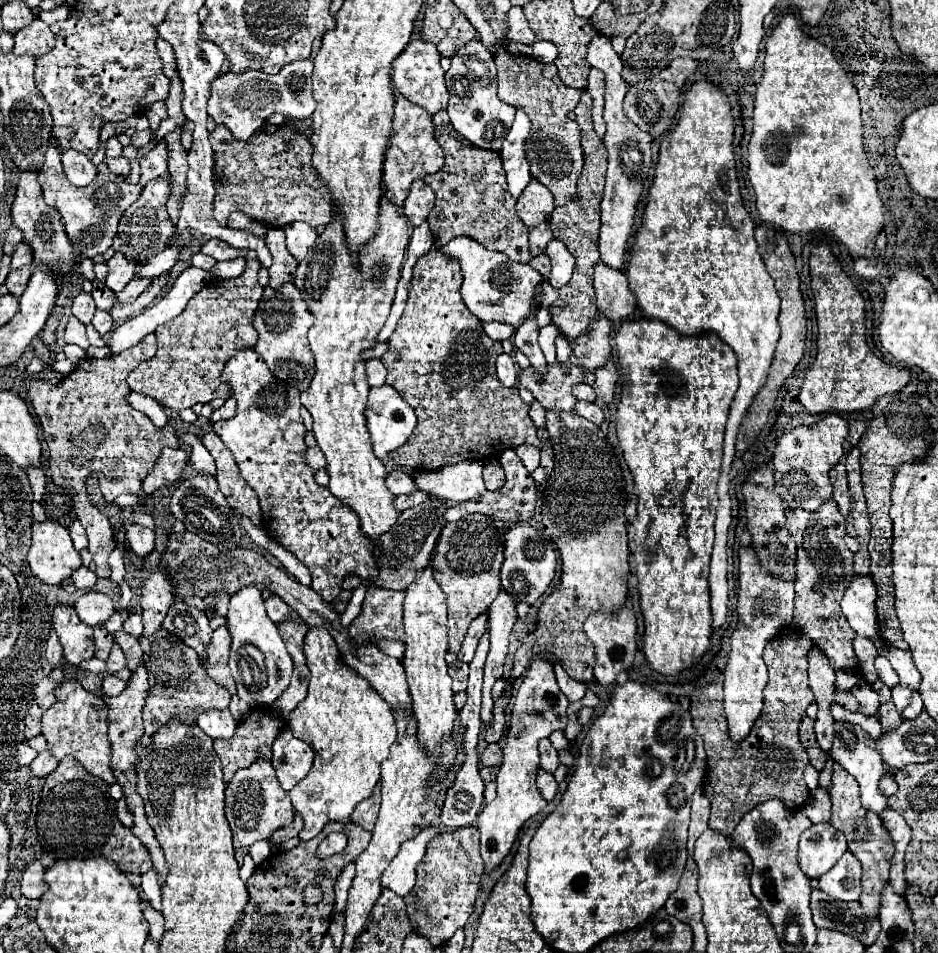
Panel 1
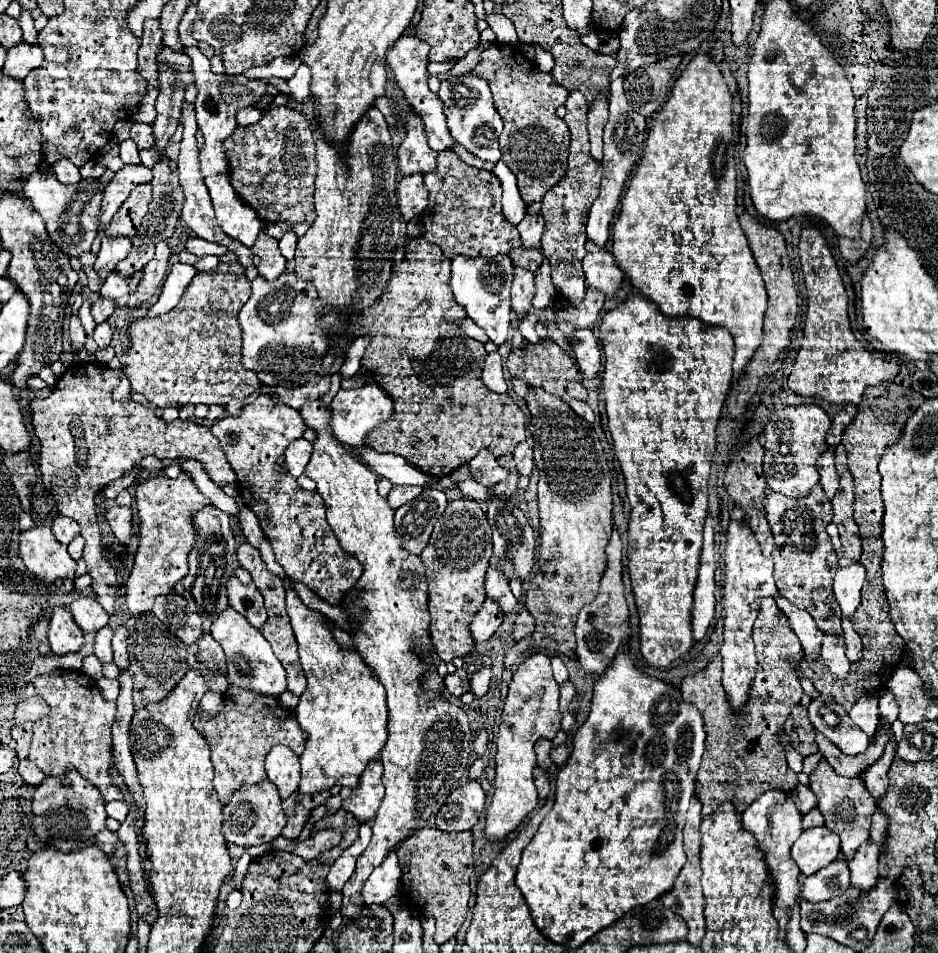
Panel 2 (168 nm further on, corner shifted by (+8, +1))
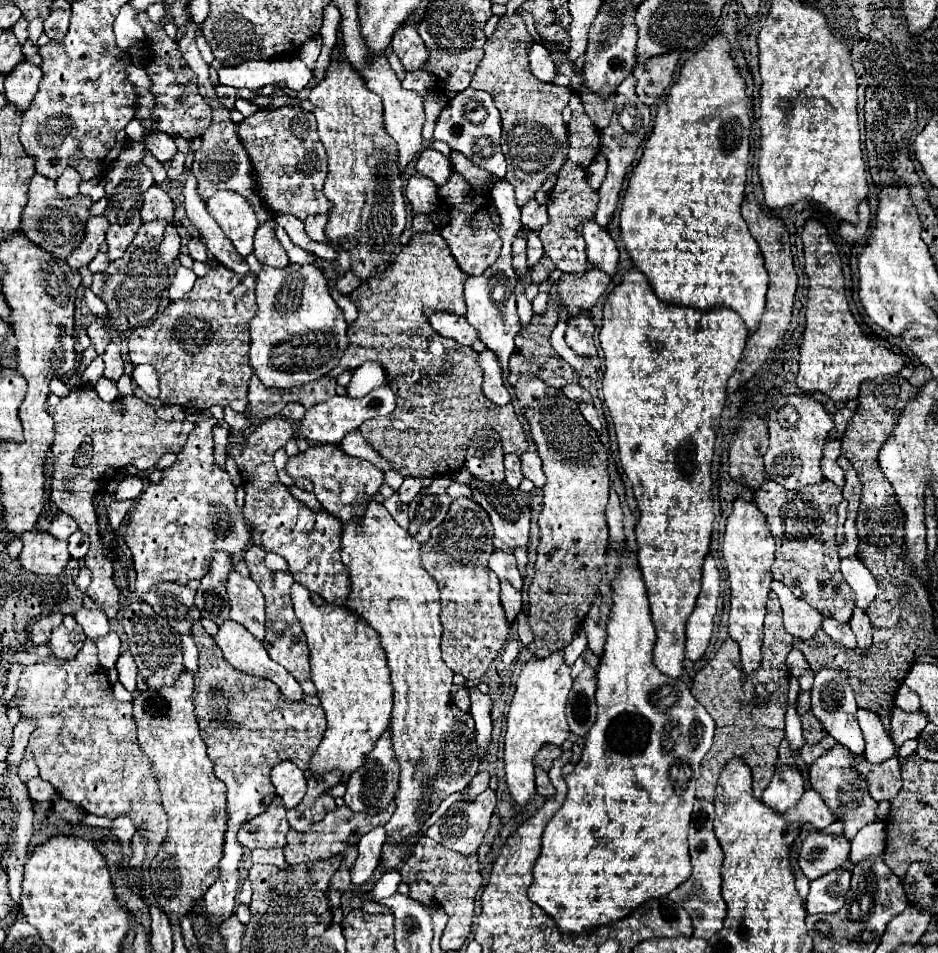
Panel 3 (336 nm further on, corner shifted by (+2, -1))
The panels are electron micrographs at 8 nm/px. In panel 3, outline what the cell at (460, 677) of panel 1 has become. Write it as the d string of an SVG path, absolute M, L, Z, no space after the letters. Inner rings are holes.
M465 686L459 688L459 692L453 696L453 704L463 710L463 712L469 712L469 690Z

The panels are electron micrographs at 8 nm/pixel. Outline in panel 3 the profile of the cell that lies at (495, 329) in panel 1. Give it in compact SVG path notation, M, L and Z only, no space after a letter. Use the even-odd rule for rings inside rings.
M425 308L425 316L431 328L443 338L451 338L461 346L471 346L477 340L475 328L471 328L463 316L451 312L435 312L431 308Z

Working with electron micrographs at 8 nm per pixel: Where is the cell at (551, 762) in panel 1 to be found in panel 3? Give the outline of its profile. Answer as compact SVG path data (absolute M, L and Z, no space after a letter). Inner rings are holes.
M545 744L537 754L535 754L535 766L539 766L539 768L543 768L545 772L551 768L551 764L553 764L553 760L555 758L559 758L561 756L561 748L559 746L553 746L553 744Z

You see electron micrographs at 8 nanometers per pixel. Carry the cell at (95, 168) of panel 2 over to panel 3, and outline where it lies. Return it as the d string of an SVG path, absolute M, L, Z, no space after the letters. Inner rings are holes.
M89 180L89 182L81 182L79 184L79 194L89 196L91 202L97 202L105 196L105 188L103 188L103 180Z

